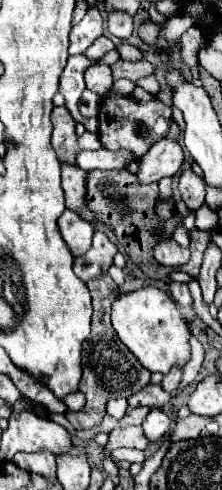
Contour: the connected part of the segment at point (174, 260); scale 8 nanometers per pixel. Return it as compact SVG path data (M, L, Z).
M173 236L157 242L155 250L153 250L153 256L159 264L163 266L171 266L171 268L177 268L177 266L183 266L185 260L187 260L187 248L181 248Z

